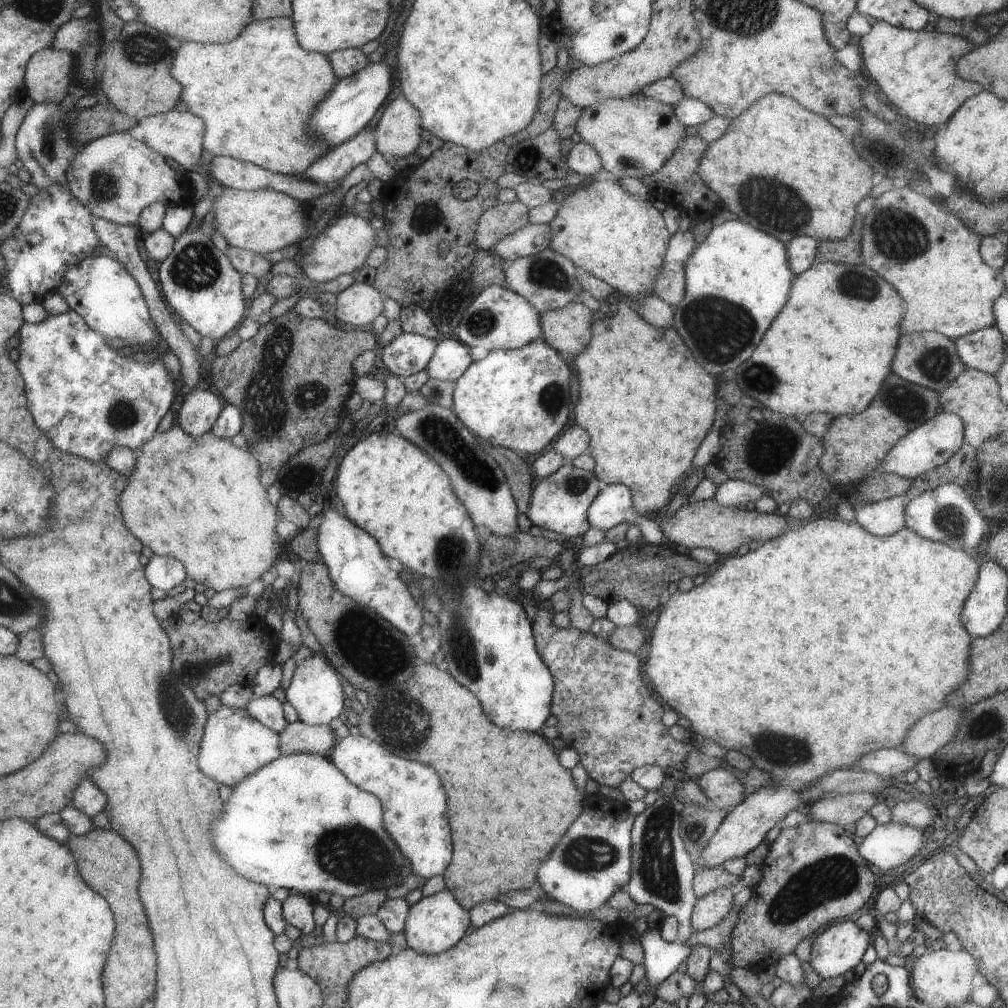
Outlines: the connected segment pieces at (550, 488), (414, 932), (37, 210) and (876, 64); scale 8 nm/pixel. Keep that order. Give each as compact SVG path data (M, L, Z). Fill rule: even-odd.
M571 462L564 463L564 466L554 474L538 481L538 485L533 489L527 517L541 529L564 534L568 539L584 536L586 530L592 527L587 517L587 510L601 491L598 480L599 477L594 471L585 471Z
M447 888L430 896L424 896L422 900L418 900L408 909L405 927L403 930L407 940L407 946L420 954L437 955L447 951L450 947L454 947L456 943L466 934L466 929L471 926L470 912L465 909L458 901L451 890Z
M54 185L31 196L31 205L22 226L5 242L3 253L9 268L5 289L24 306L42 301L49 292L58 290L72 268L94 256L92 252L96 246L104 245L95 218L70 186L67 189L63 185ZM34 232L41 235L42 240L38 244L32 244L30 240Z
M876 21L864 36L858 38L858 43L863 54L862 70L868 72L870 78L881 88L884 100L892 102L894 104L892 108L899 114L906 115L919 124L942 127L968 99L984 90L980 83L964 80L958 73L956 63L976 48L961 36L941 33L938 30L913 31L891 25L886 21Z

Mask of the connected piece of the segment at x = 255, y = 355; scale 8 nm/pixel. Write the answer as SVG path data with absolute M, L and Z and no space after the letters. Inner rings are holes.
M290 309L262 325L255 336L242 341L230 354L211 357L212 380L219 396L226 404L234 404L241 413L244 412L244 432L239 433L246 437L249 451L259 459L264 482L275 482L276 474L292 454L314 442L326 440L328 434L338 428L341 408L354 392L357 379L353 371L354 359L378 346L378 335L373 331L335 328L324 317L309 319Z

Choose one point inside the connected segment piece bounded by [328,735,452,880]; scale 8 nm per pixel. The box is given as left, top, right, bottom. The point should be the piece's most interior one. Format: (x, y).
(414, 802)

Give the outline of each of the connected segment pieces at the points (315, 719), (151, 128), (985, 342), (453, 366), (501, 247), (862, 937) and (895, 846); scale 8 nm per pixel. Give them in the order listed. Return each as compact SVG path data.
M314 653L310 657L299 661L288 688L283 692L282 699L286 699L297 710L299 720L311 725L329 725L344 709L344 688L340 688L340 676L334 672L334 667L326 662L320 654Z
M172 109L162 114L141 118L130 132L136 140L144 141L163 157L176 160L186 172L192 172L196 170L196 164L202 156L203 138L206 130L206 124L200 116L193 115L190 111Z
M996 326L955 339L960 360L970 369L995 375L1007 358L1007 339Z
M448 338L442 340L439 347L435 348L435 354L427 364L426 372L429 378L455 382L462 378L471 364L470 347L459 340Z
M528 223L520 227L512 234L505 236L488 251L507 263L511 263L520 257L535 255L551 246L550 223Z
M844 920L828 925L816 942L811 944L810 964L822 980L832 978L862 960L870 946L870 934L864 932L856 921Z
M878 824L862 839L860 856L880 870L892 870L908 862L924 846L924 831L912 825Z

